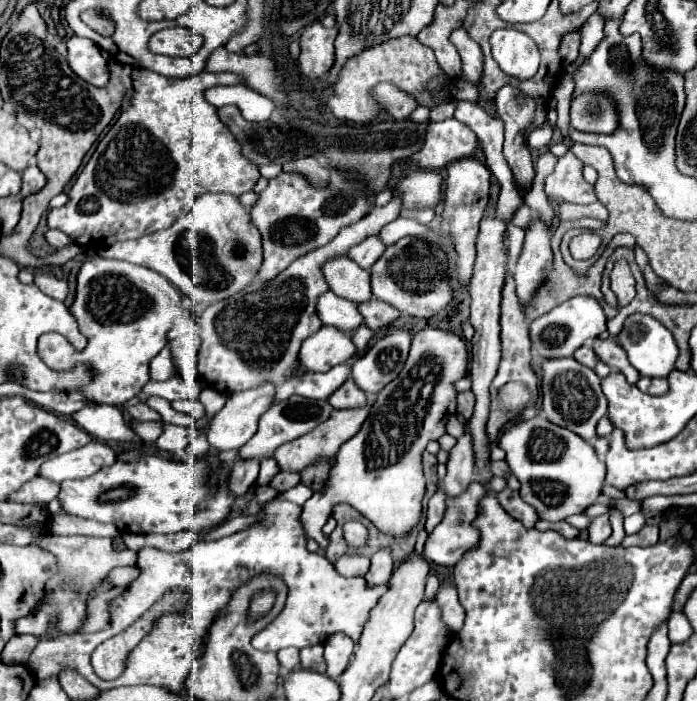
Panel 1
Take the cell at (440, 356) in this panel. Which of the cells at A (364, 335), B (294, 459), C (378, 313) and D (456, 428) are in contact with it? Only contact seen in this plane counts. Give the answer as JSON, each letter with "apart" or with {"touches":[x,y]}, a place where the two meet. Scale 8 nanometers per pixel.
{"A":"apart","B":{"touches":[357,431]},"C":"apart","D":{"touches":[447,420]}}

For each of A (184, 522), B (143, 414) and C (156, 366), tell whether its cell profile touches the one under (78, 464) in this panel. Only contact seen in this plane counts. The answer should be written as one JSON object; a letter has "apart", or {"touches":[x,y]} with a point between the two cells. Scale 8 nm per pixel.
{"A":{"touches":[87,476]},"B":"apart","C":"apart"}

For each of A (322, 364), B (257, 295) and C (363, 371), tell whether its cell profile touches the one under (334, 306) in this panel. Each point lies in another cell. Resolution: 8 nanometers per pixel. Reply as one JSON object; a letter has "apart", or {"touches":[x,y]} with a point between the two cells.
{"A":{"touches":[337,328]},"B":{"touches":[315,307]},"C":"apart"}

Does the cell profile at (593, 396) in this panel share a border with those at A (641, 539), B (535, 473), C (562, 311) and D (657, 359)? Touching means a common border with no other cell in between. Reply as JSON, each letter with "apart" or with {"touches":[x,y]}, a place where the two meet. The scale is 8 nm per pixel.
{"A":"apart","B":{"touches":[565,427]},"C":{"touches":[557,357]},"D":"apart"}

